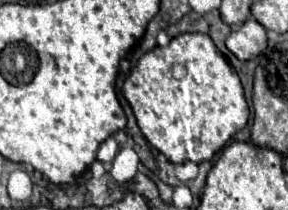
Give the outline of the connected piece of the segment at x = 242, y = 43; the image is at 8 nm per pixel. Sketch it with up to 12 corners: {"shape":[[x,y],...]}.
{"shape":[[250,17],[228,35],[226,47],[242,61],[264,51],[264,27]]}

